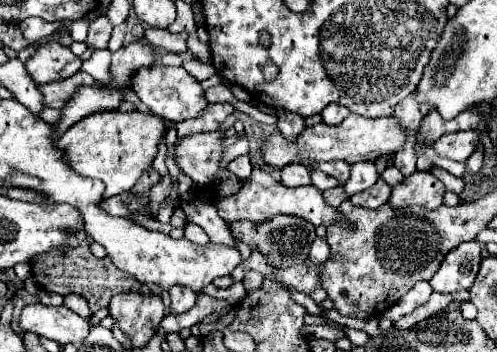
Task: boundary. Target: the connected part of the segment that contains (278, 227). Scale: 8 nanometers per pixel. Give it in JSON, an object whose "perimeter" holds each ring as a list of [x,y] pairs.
{"perimeter":[[[277,215],[271,217],[269,221],[261,221],[261,223],[253,223],[253,221],[235,221],[229,223],[231,235],[239,241],[243,241],[245,245],[249,245],[251,251],[259,251],[267,265],[275,267],[275,269],[287,269],[289,265],[299,265],[301,261],[305,261],[311,243],[315,241],[315,225],[307,223],[305,219],[293,217],[293,215]]]}

